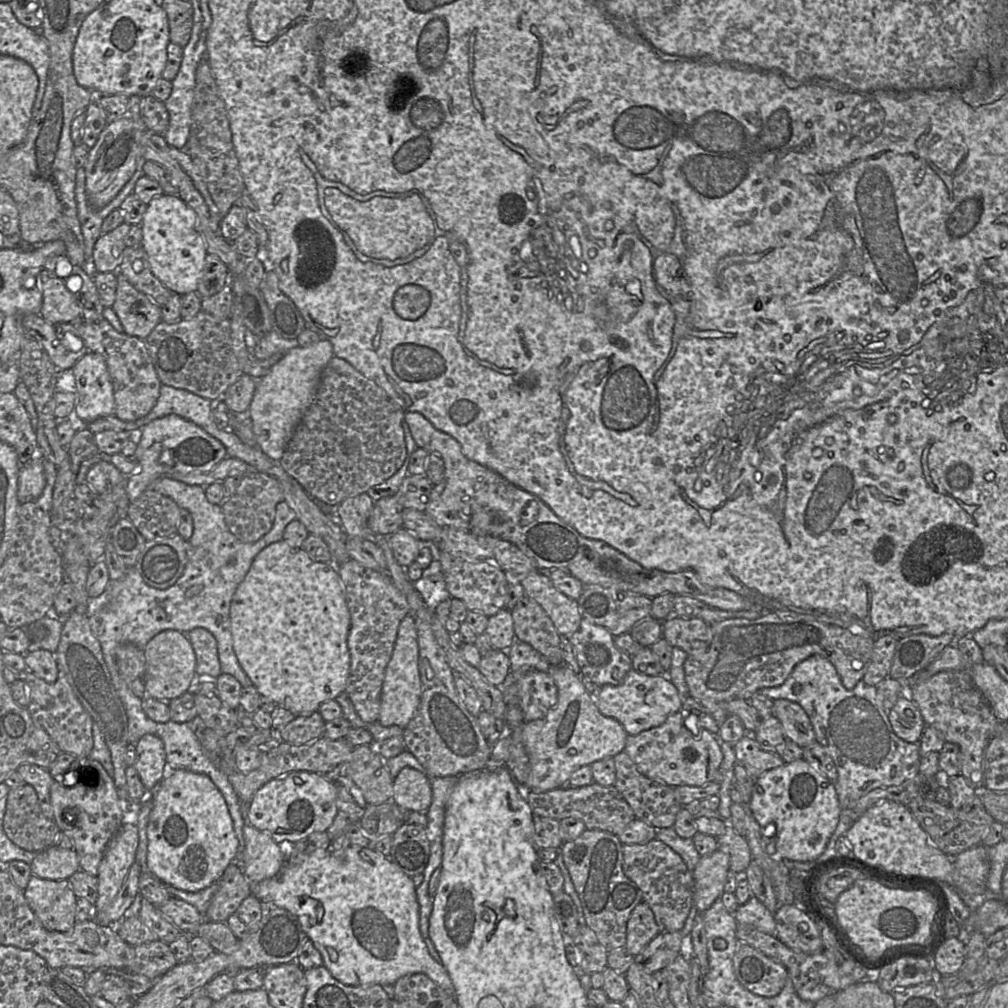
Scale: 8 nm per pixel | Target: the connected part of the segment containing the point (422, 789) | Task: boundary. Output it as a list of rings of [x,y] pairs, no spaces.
[[[404,767],[393,780],[392,801],[410,812],[426,813],[432,802],[428,775]]]

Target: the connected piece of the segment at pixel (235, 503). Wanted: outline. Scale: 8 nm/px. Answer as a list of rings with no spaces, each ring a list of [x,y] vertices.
[[[256,470],[243,476],[235,493],[224,500],[221,507],[230,532],[244,543],[253,543],[271,530],[276,505],[281,501],[284,501],[284,495],[279,482],[273,476]]]

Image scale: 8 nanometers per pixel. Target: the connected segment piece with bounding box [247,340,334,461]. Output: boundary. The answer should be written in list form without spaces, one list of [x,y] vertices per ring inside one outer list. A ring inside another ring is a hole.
[[[327,340],[310,346],[288,350],[262,378],[257,381],[253,399],[247,411],[259,447],[270,458],[280,461],[296,427],[316,398],[321,374],[333,357],[333,345]]]

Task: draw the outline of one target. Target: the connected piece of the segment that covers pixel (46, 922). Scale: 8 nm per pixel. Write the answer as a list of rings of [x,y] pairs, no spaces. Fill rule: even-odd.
[[[31,875],[24,897],[44,928],[67,932],[76,923],[76,900],[68,879],[50,880]]]

